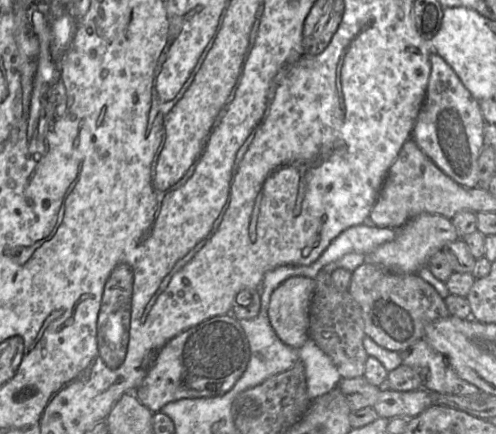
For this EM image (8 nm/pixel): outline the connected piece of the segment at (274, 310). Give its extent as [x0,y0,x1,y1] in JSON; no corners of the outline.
[268,276,315,348]

